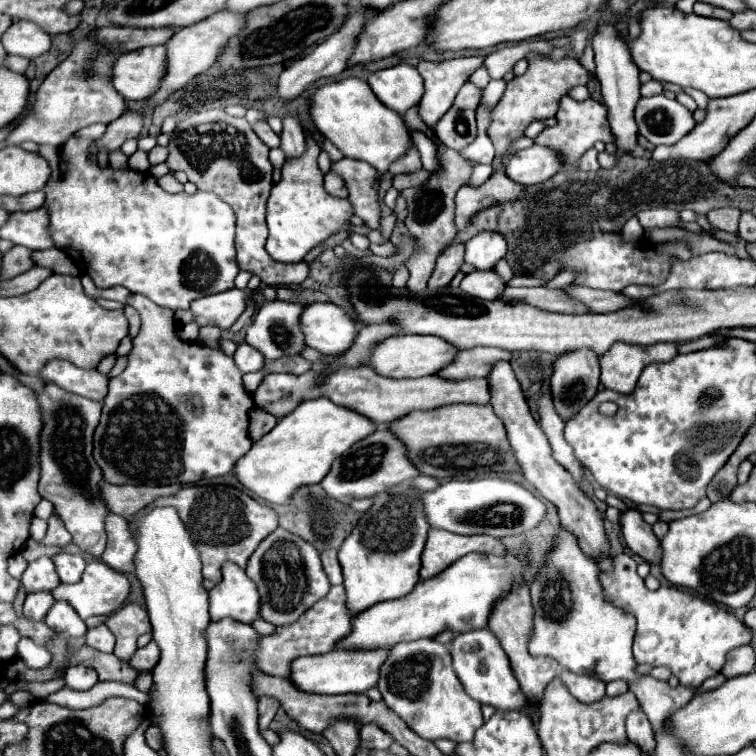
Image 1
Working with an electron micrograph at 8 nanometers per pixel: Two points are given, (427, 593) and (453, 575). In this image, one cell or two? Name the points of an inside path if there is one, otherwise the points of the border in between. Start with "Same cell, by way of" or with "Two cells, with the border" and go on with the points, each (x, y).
Same cell, by way of (445, 591)

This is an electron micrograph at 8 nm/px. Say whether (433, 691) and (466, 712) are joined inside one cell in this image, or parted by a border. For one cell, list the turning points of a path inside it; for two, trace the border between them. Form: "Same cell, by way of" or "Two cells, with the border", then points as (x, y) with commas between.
Same cell, by way of (445, 698), (465, 713)

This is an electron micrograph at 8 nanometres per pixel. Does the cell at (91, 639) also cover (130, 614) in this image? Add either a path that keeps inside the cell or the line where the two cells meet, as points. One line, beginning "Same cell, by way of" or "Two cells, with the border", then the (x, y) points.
Two cells, with the border (105, 624), (114, 633), (115, 636), (115, 648), (113, 653)

